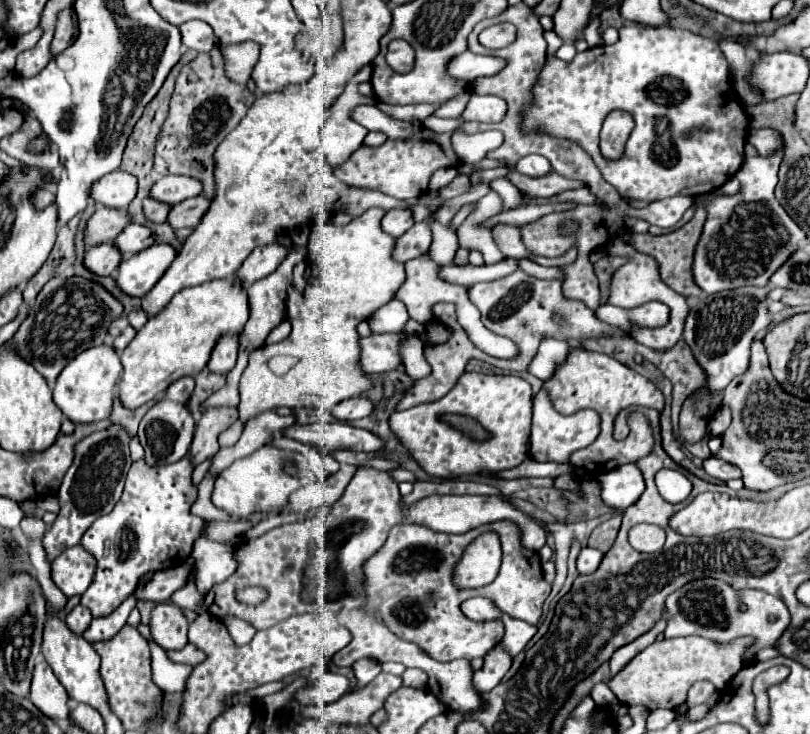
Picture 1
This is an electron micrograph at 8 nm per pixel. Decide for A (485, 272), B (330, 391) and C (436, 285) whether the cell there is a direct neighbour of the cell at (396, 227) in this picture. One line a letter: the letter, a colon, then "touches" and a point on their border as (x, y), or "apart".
A: apart
B: touches (382, 229)
C: apart

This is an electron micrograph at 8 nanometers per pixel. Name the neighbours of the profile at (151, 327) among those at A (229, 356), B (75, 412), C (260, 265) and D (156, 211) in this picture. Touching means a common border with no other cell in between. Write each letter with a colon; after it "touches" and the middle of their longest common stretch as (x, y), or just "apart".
A: touches (216, 342)
B: touches (120, 374)
C: touches (238, 283)
D: apart

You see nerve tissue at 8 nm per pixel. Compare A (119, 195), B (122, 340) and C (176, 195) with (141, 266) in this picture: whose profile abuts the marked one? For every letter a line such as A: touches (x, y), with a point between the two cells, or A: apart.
A: apart
B: apart
C: apart

